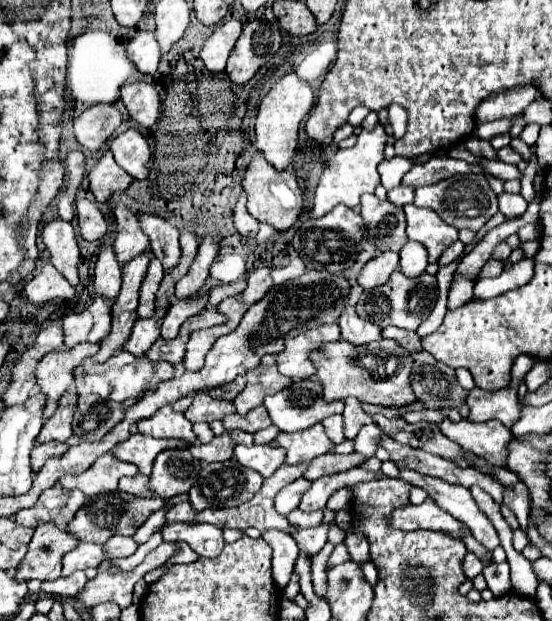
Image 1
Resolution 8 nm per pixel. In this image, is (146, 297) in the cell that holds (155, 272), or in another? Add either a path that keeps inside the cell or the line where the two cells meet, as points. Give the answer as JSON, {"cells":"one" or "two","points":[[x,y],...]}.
{"cells":"one","points":[[148,285]]}

